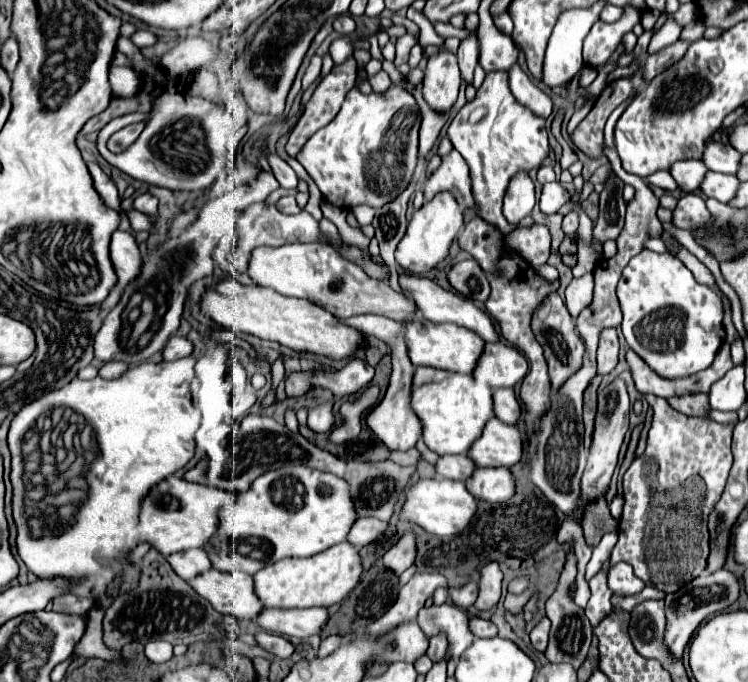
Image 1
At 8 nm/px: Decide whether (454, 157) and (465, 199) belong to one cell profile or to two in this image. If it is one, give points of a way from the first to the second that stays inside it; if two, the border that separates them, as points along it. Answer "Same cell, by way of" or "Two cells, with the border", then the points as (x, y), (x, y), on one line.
Same cell, by way of (462, 178)

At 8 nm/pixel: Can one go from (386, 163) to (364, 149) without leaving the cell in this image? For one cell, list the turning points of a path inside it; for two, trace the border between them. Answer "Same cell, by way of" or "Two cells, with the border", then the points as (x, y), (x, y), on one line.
Same cell, by way of (372, 163)

